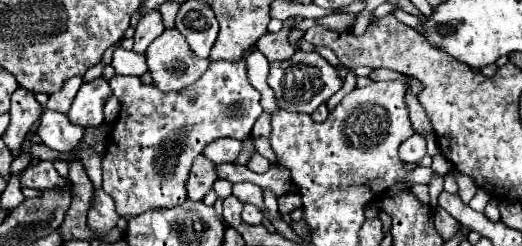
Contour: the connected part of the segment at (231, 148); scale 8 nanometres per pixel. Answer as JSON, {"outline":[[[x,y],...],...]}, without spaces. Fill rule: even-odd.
{"outline":[[[220,139],[220,141],[212,141],[202,155],[208,157],[212,163],[234,163],[238,159],[242,151],[242,141],[236,139]]]}

